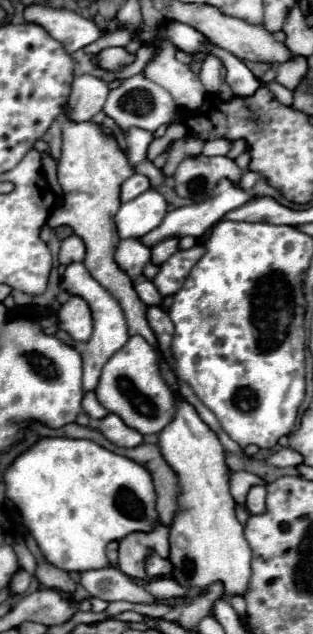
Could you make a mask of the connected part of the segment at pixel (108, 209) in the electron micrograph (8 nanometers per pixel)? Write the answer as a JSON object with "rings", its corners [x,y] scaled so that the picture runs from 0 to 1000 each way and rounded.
{"rings":[[[208,183],[188,186],[201,196],[201,246],[182,262],[182,281],[201,297],[201,325],[176,331],[150,353],[163,360],[182,356],[220,356],[233,366],[272,382],[278,401],[272,401],[272,423],[284,432],[335,454],[348,457],[387,479],[412,517],[412,530],[457,530],[482,546],[502,549],[502,536],[463,505],[470,483],[444,473],[425,445],[393,432],[367,410],[367,391],[380,385],[380,369],[367,360],[361,341],[374,338],[387,319],[380,319],[380,297],[387,290],[431,274],[431,265],[412,259],[406,246],[380,237],[374,224],[361,218],[342,218],[323,211],[316,199],[297,192],[220,192]]]}

